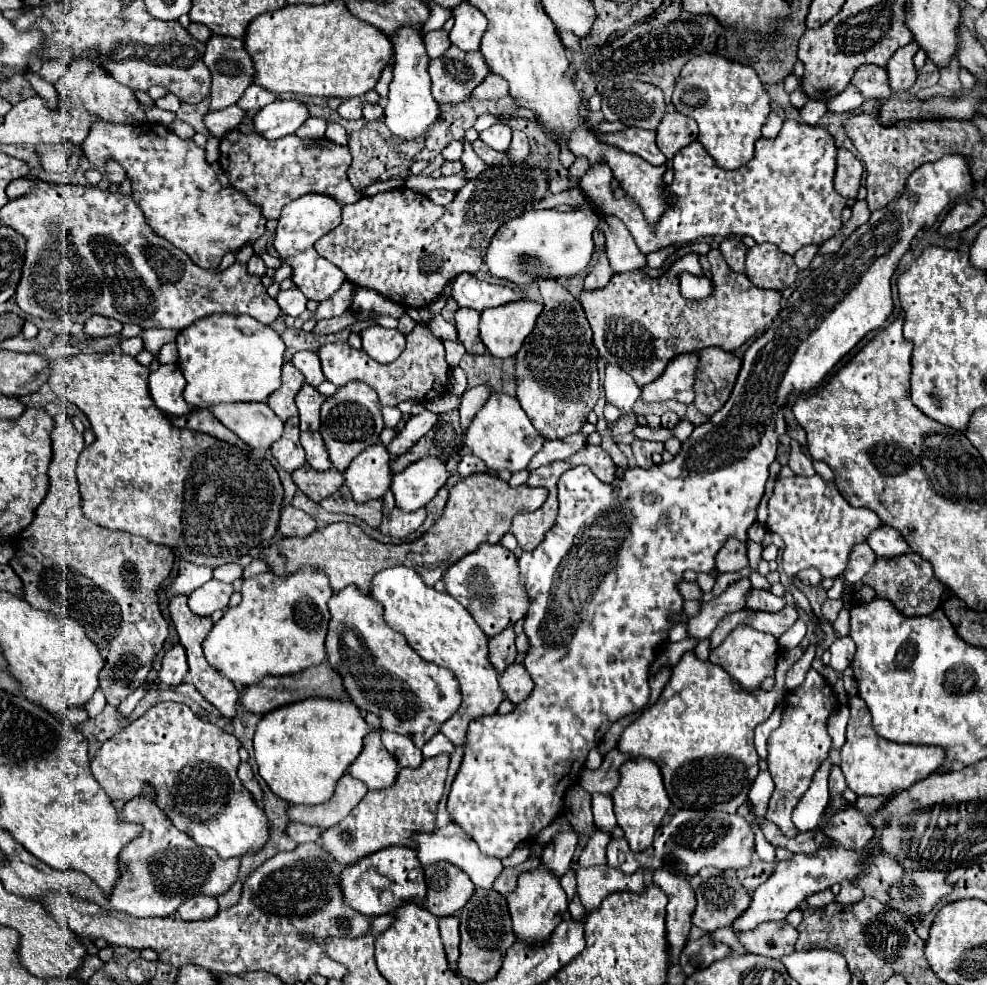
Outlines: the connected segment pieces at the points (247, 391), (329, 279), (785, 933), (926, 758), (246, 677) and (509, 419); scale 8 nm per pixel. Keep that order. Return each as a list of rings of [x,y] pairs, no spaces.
[[[210,315],[210,319],[198,319],[198,323],[178,333],[176,347],[180,355],[178,367],[186,377],[182,395],[192,407],[266,401],[280,387],[284,341],[270,325],[262,325],[248,315]]]
[[[304,195],[298,197],[294,201],[290,201],[284,209],[282,215],[278,219],[278,229],[274,235],[274,247],[278,251],[278,255],[292,267],[292,281],[296,283],[296,287],[314,301],[324,301],[328,297],[332,297],[340,285],[346,281],[344,273],[332,265],[330,261],[326,261],[324,257],[320,257],[314,249],[314,243],[324,237],[326,233],[330,233],[332,229],[336,229],[340,225],[340,209],[342,205],[328,197],[328,195]]]
[[[785,920],[764,922],[752,929],[740,933],[740,943],[756,955],[780,959],[794,953],[794,943],[798,931]]]
[[[856,695],[850,701],[850,721],[848,721],[848,733],[846,743],[840,751],[842,755],[842,773],[846,777],[848,787],[856,795],[890,795],[900,793],[920,779],[926,779],[932,775],[940,765],[944,765],[946,755],[942,755],[940,747],[922,747],[922,745],[898,745],[894,741],[882,739],[870,719],[870,711],[866,703]]]
[[[304,567],[288,577],[262,573],[244,579],[242,601],[226,609],[204,641],[206,659],[232,683],[250,687],[266,675],[294,675],[326,661],[324,639],[328,631],[328,599],[332,597],[326,575],[316,567]]]
[[[490,393],[490,401],[486,401],[486,405],[472,419],[464,443],[488,465],[490,473],[498,469],[508,469],[514,473],[526,469],[530,459],[544,445],[544,437],[540,437],[540,433],[534,429],[516,397],[510,397],[506,393]]]

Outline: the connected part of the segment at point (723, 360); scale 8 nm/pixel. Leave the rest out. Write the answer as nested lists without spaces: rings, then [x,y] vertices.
[[[706,347],[700,351],[702,361],[696,373],[696,409],[704,415],[714,415],[728,401],[736,383],[742,359],[720,347]]]

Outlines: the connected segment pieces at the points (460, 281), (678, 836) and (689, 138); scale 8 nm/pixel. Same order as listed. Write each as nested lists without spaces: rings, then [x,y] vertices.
[[[462,273],[454,281],[452,297],[460,307],[470,307],[476,311],[484,311],[490,307],[498,307],[510,301],[526,299],[522,289],[512,289],[508,285],[494,285],[486,281],[478,281],[472,273]]]
[[[678,811],[668,825],[656,831],[656,847],[640,851],[636,855],[630,851],[624,839],[610,839],[606,847],[608,865],[620,867],[624,873],[634,873],[640,867],[658,869],[666,863],[666,857],[672,855],[678,863],[678,869],[686,879],[694,877],[702,867],[718,867],[718,869],[740,869],[748,867],[754,859],[754,831],[748,819],[738,813],[728,815],[722,811]]]
[[[678,111],[666,113],[656,129],[656,145],[666,155],[666,159],[672,159],[682,147],[692,143],[696,137],[698,125],[688,119],[688,115],[682,115]]]

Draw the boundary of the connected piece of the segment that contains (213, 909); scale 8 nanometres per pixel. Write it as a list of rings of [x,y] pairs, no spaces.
[[[196,895],[192,899],[186,899],[178,907],[178,915],[184,921],[210,919],[216,913],[218,913],[218,903],[216,903],[216,897],[210,897],[210,895]]]

